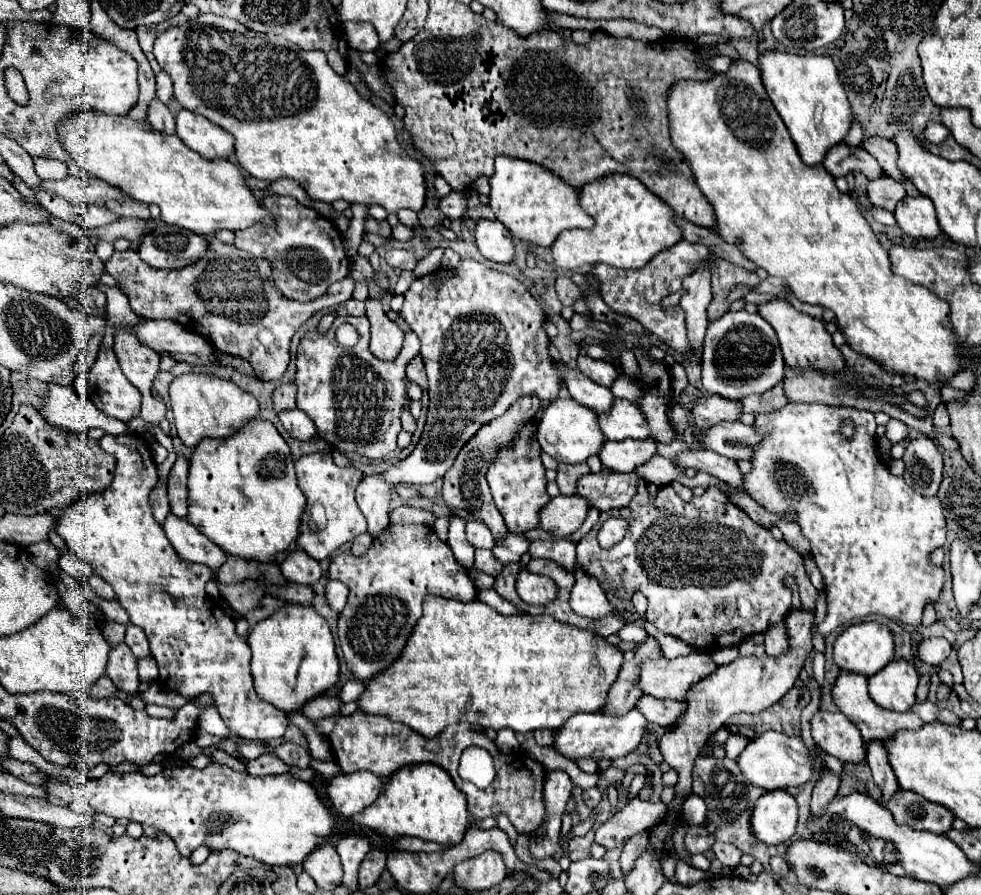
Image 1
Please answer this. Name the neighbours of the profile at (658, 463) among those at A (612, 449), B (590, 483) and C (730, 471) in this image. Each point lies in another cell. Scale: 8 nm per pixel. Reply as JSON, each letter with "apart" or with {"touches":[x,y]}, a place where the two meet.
{"A":{"touches":[645,463]},"B":{"touches":[642,476]},"C":{"touches":[709,475]}}

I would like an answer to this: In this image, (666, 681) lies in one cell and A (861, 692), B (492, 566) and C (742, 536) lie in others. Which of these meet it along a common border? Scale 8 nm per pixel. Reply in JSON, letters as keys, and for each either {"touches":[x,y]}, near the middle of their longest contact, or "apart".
{"A":"apart","B":"apart","C":{"touches":[702,651]}}

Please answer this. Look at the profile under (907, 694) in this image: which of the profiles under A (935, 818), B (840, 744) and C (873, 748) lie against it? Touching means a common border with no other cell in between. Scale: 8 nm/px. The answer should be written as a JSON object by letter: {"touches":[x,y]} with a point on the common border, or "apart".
{"A":"apart","B":"apart","C":"apart"}

